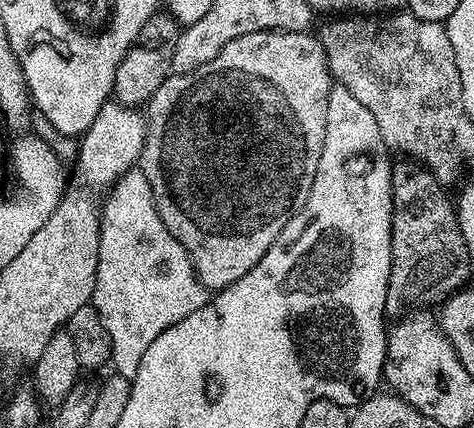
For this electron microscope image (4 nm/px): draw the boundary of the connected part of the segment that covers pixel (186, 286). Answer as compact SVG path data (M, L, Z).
M141 169L124 173L124 177L116 180L102 204L102 240L92 302L110 338L113 370L131 381L136 377L144 349L148 349L148 345L152 345L164 329L184 321L188 313L196 313L196 309L208 302L208 289L194 272L190 254L184 245L180 245L180 241L176 241L176 237L172 237L172 233L168 233L164 221L160 221L160 213L152 197L152 185L148 185L148 177L144 177Z

